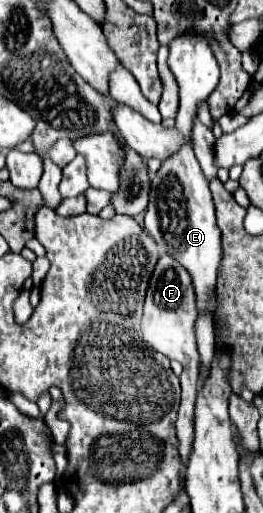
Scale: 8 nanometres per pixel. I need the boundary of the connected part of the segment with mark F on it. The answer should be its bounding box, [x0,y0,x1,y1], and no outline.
[141,255,199,485]

